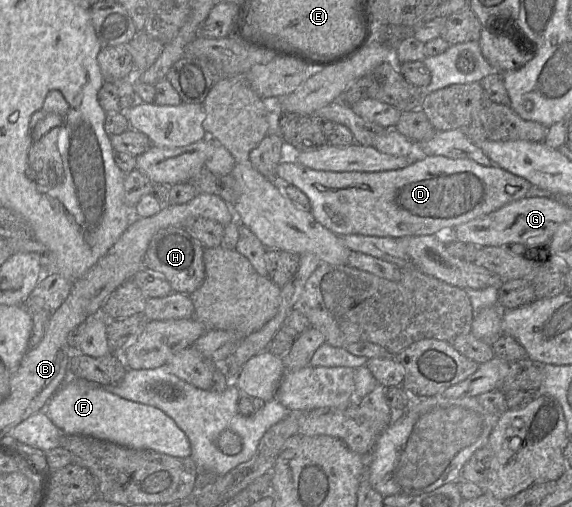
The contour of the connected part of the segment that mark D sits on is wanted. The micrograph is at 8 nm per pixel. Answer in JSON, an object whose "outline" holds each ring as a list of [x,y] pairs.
{"outline":[[[287,155],[277,166],[275,179],[303,191],[310,200],[310,211],[315,219],[336,235],[361,234],[392,238],[436,235],[443,228],[454,228],[525,198],[532,187],[526,179],[498,166],[483,166],[470,159],[421,155],[417,155],[404,168],[379,172],[314,170]]]}

